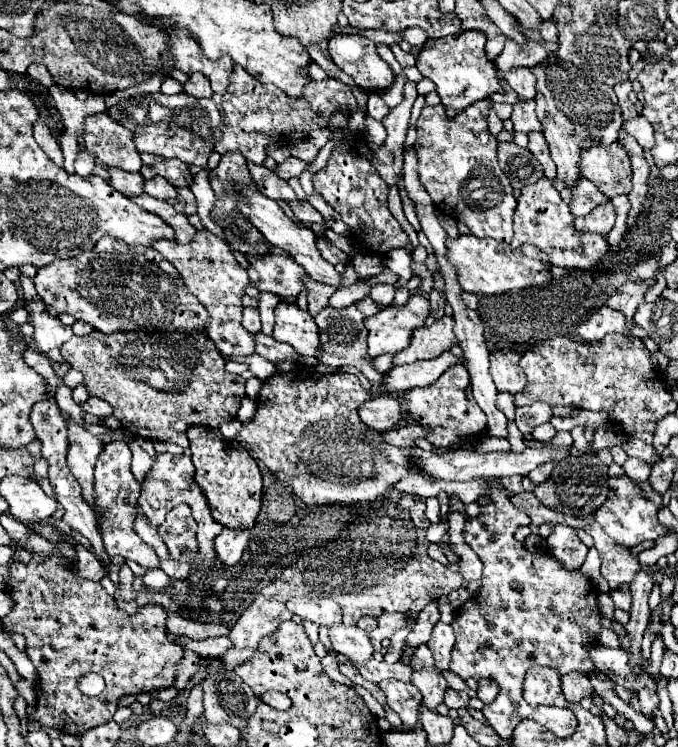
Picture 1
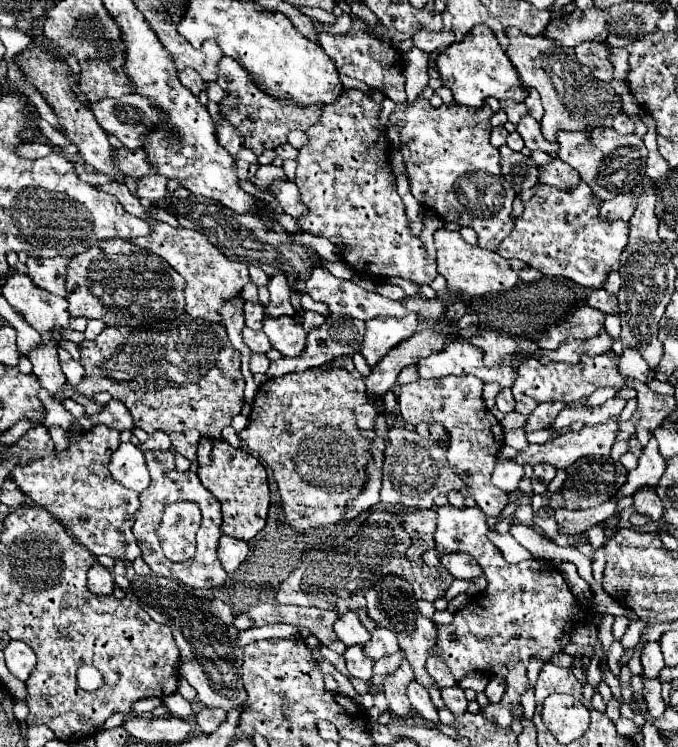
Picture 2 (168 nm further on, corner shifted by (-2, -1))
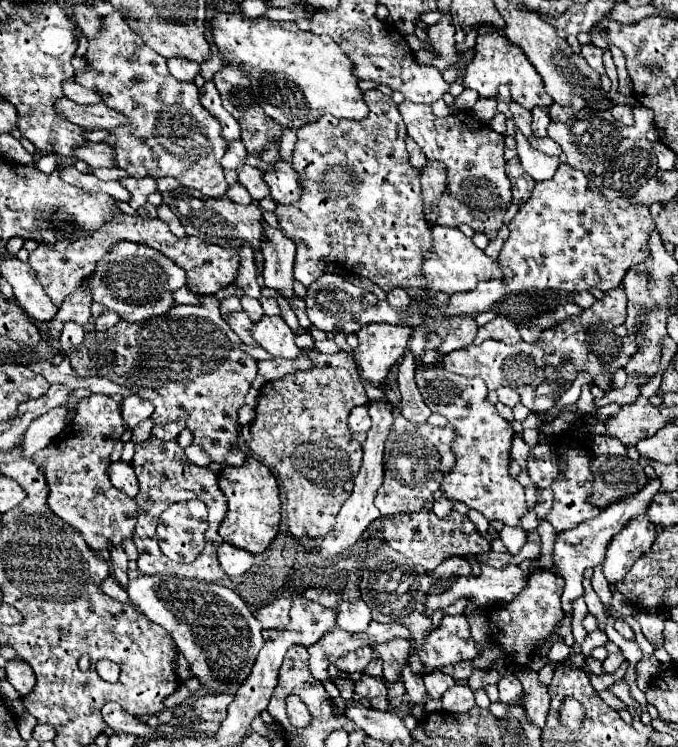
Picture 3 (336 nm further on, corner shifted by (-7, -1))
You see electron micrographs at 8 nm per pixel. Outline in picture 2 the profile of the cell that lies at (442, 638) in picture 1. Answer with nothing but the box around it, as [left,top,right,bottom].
[426,655,456,689]

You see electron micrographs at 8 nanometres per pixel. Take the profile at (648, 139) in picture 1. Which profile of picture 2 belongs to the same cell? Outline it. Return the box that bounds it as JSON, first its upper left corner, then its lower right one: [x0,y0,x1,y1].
[612,113,634,135]

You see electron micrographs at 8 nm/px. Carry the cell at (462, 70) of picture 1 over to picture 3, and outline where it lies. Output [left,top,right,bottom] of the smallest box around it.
[463,25,551,109]

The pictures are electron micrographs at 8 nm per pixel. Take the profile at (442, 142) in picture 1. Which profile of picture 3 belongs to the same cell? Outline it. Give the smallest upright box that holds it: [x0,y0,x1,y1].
[399,101,511,239]

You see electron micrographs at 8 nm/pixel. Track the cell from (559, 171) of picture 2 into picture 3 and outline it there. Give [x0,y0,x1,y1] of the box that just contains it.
[515,131,561,181]

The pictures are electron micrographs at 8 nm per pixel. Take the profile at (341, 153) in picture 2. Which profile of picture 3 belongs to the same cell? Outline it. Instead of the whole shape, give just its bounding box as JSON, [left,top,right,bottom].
[275,89,435,293]

